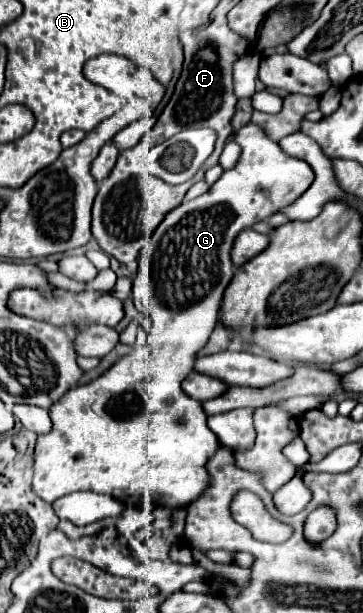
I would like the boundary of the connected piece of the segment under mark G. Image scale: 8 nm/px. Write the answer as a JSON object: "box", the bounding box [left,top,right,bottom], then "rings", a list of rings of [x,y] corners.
{"box":[32,123,314,509],"rings":[[[256,123],[244,125],[236,135],[236,143],[242,147],[236,167],[224,171],[204,195],[174,207],[152,233],[150,245],[142,253],[142,261],[148,261],[152,283],[152,299],[146,305],[146,313],[152,317],[154,327],[148,332],[147,345],[116,361],[96,381],[70,389],[52,405],[50,417],[54,427],[50,433],[38,435],[34,450],[32,487],[44,501],[54,503],[74,491],[94,491],[112,495],[124,505],[140,505],[144,497],[152,497],[154,505],[180,509],[196,501],[200,489],[208,483],[204,461],[216,453],[220,443],[206,425],[202,403],[188,397],[180,383],[194,369],[196,353],[206,345],[218,323],[222,293],[234,275],[230,251],[236,235],[294,203],[314,181],[310,165],[286,155]]]}

